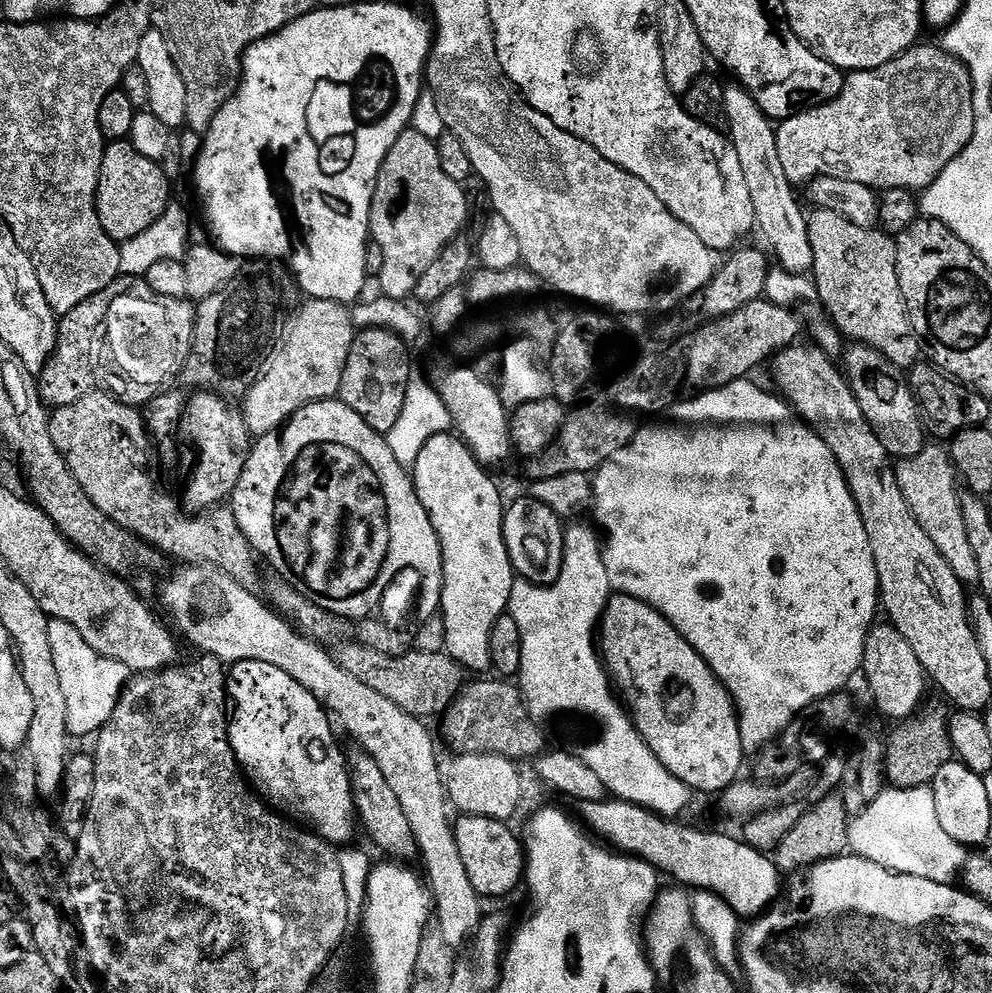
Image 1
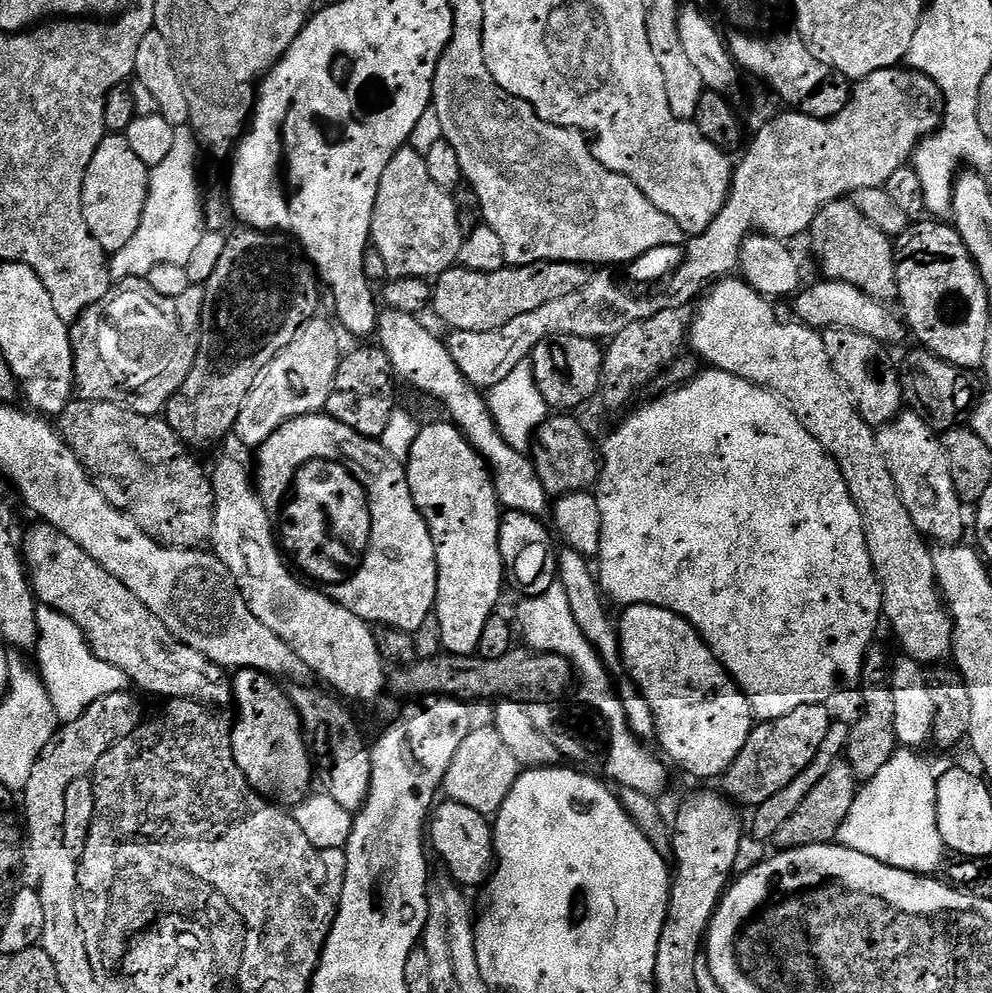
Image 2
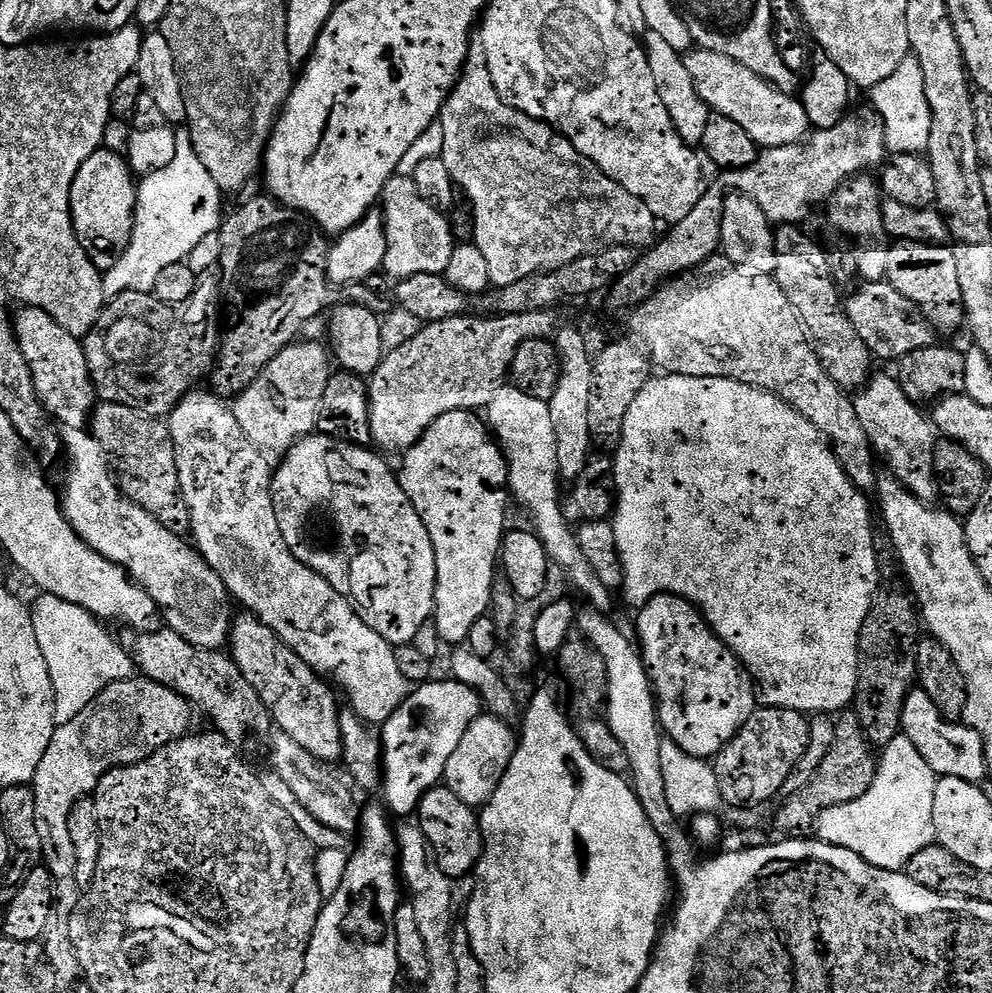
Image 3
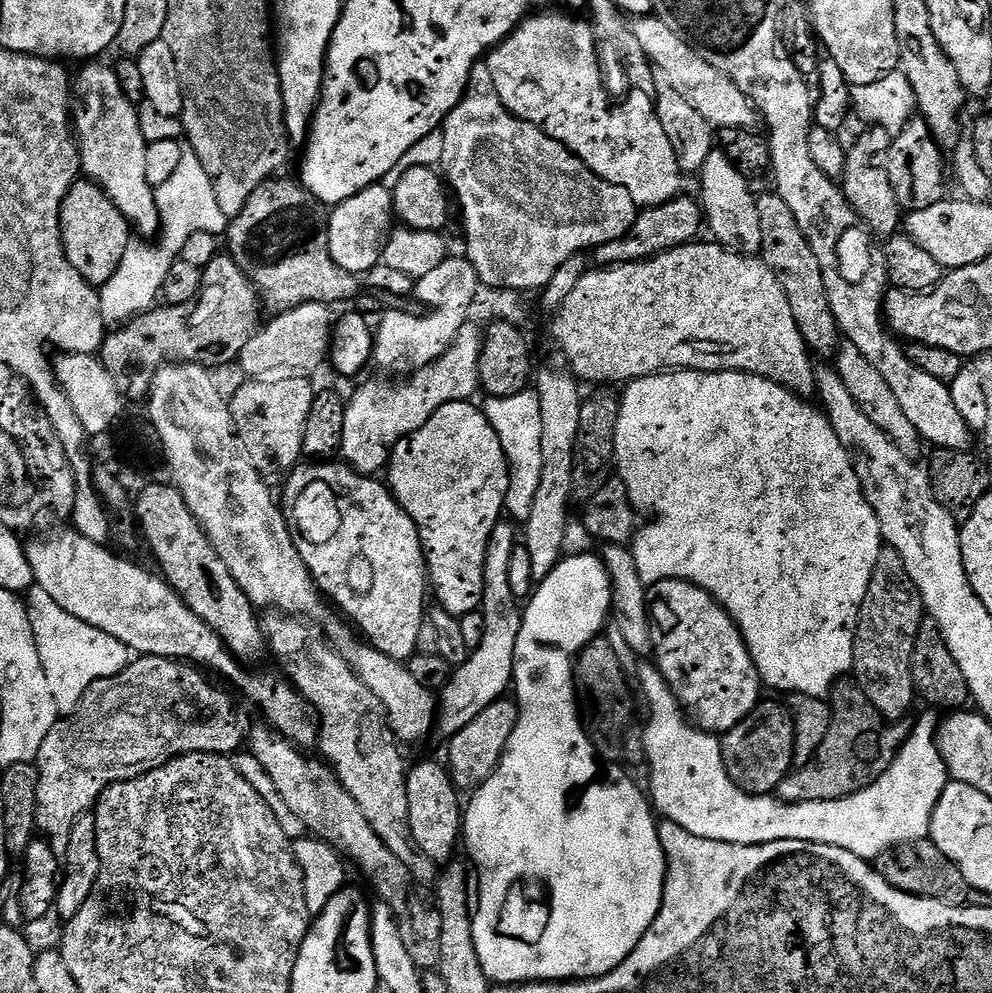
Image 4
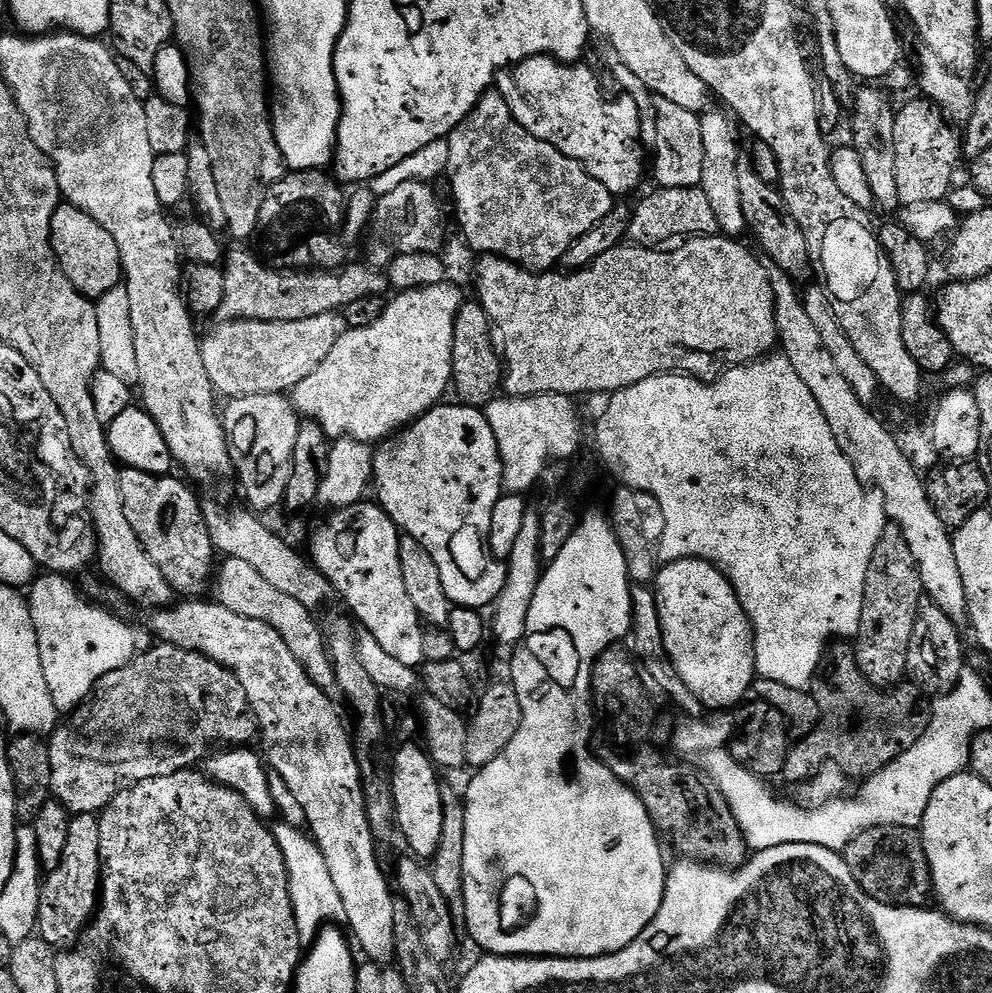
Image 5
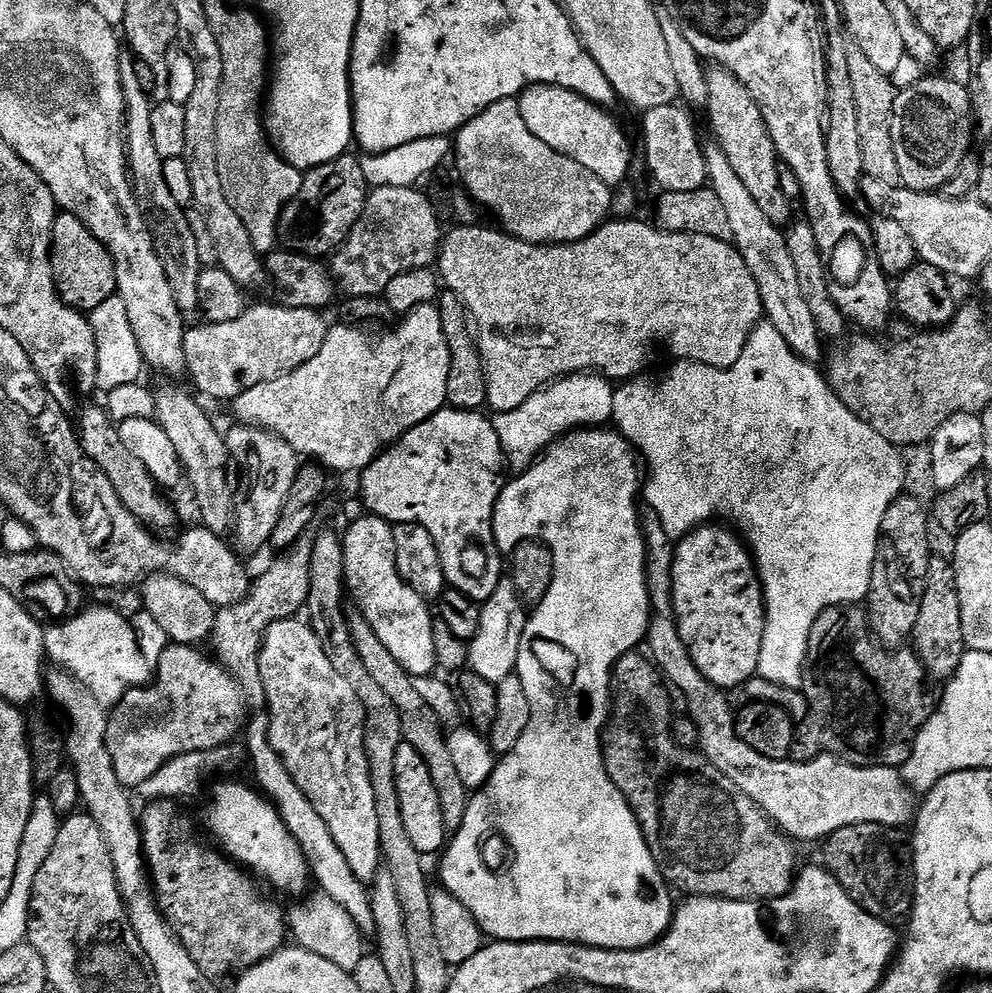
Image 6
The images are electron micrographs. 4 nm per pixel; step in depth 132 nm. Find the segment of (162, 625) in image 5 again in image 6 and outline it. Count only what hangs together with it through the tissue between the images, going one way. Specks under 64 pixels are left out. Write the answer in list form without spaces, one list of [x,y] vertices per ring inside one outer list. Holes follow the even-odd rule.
[[[296,618],[274,622],[274,626],[270,626],[270,630],[264,635],[264,645],[260,651],[260,673],[264,683],[262,695],[268,699],[266,711],[270,718],[270,742],[274,746],[274,750],[278,750],[286,770],[290,770],[290,778],[294,778],[294,782],[298,782],[302,794],[306,794],[306,798],[310,798],[314,810],[318,810],[318,815],[326,821],[330,835],[334,837],[334,842],[338,842],[338,850],[342,850],[346,862],[350,862],[350,870],[354,870],[354,874],[362,881],[375,881],[377,874],[382,871],[380,839],[378,838],[378,810],[374,810],[374,786],[370,786],[370,766],[364,749],[364,711],[362,710],[362,702],[358,702],[358,694],[354,694],[354,690],[346,683],[346,678],[342,678],[342,674],[338,674],[338,670],[334,670],[334,666],[330,666],[330,658],[326,658],[326,650],[322,650],[322,642],[318,642],[314,630],[308,627],[307,623]]]

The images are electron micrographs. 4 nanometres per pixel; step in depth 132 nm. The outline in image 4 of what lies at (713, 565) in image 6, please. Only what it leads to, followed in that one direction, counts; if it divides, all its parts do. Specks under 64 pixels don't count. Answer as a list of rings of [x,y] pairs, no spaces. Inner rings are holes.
[[[663,580],[651,585],[650,592],[652,651],[654,661],[664,675],[663,683],[667,691],[676,695],[675,703],[688,711],[687,719],[692,719],[702,731],[723,734],[734,730],[734,726],[738,726],[738,722],[742,722],[742,718],[746,718],[746,714],[750,714],[750,710],[754,710],[754,706],[762,699],[762,681],[750,658],[750,650],[742,638],[740,628],[709,592],[690,582]]]

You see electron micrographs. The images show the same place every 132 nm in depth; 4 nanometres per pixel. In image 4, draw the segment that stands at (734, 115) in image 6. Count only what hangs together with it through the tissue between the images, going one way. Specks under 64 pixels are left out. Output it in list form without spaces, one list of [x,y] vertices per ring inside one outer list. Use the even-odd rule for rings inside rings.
[[[757,195],[756,206],[758,226],[762,226],[762,246],[759,255],[766,267],[779,278],[782,290],[790,302],[790,310],[794,310],[794,322],[798,322],[802,338],[817,357],[835,357],[836,350],[842,343],[840,327],[836,325],[834,314],[830,310],[826,282],[822,282],[822,266],[818,266],[814,250],[810,250],[806,234],[802,234],[798,222],[794,222],[790,206],[786,206],[786,202],[782,202],[780,196]]]

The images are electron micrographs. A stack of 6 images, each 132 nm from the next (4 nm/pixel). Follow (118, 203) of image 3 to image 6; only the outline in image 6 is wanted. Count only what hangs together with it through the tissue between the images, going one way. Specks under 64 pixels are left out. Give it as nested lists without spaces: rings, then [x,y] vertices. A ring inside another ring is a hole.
[[[61,211],[52,231],[52,273],[62,302],[70,308],[90,314],[106,298],[117,295],[116,263],[108,247],[78,217]]]

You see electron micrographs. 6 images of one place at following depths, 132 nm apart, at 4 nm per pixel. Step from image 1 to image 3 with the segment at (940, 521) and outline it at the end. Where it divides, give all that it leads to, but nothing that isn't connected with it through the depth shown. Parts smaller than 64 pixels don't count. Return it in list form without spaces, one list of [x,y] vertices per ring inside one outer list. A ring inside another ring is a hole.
[[[873,375],[863,388],[855,393],[854,403],[858,422],[862,422],[862,430],[866,430],[866,438],[872,443],[873,453],[881,461],[888,463],[887,471],[902,482],[902,486],[918,500],[932,502],[939,497],[940,487],[934,474],[934,450],[936,449],[937,433],[934,425],[927,415],[924,416],[921,405],[915,404],[910,398],[906,398],[906,390],[902,390],[899,379],[895,375]]]

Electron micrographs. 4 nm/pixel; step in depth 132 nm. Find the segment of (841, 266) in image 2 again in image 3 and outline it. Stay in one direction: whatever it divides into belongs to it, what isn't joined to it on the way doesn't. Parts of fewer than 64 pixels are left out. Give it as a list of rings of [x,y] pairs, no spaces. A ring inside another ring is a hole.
[[[872,174],[852,176],[834,190],[834,194],[826,202],[828,220],[844,236],[853,236],[864,245],[856,252],[856,272],[864,282],[884,280],[888,275],[888,248],[880,244],[868,244],[876,235],[884,232],[882,222],[882,188]]]

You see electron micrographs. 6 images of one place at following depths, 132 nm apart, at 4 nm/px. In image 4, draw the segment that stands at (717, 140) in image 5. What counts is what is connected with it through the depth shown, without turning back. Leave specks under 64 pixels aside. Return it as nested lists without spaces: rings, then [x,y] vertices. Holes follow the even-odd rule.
[[[714,150],[706,158],[698,173],[700,179],[699,199],[706,217],[706,228],[712,231],[711,239],[729,252],[740,256],[756,256],[762,246],[762,226],[758,226],[758,208],[753,185],[726,158],[726,154]]]

